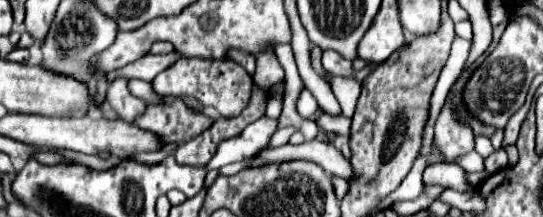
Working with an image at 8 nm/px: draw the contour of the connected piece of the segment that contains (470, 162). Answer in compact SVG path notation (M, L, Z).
M471 152L471 154L463 156L463 160L459 160L457 164L463 166L467 172L485 172L485 160L477 152Z

